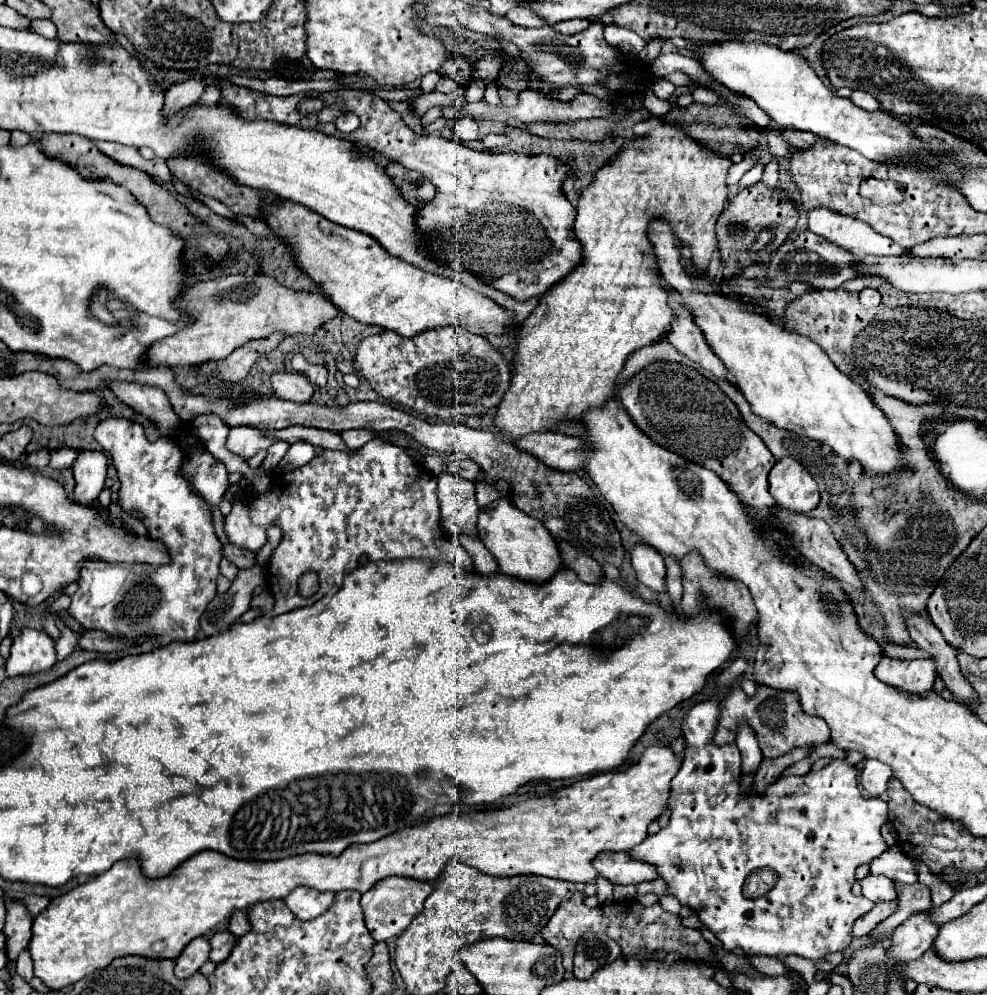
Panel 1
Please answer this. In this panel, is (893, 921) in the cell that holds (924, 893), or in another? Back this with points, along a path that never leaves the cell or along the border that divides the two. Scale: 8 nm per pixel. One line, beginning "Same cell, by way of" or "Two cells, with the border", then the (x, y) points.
Same cell, by way of (922, 902)

